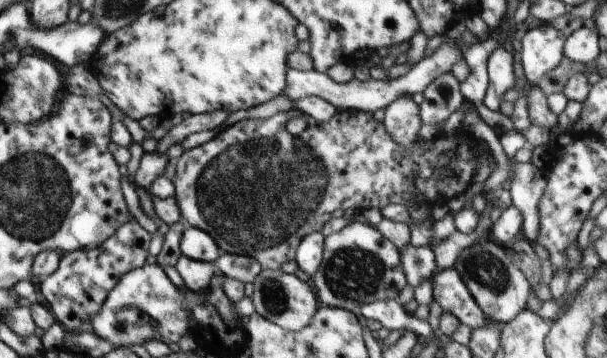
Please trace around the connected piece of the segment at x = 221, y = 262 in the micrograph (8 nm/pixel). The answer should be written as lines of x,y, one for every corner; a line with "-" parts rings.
221,252
214,263
217,272
245,283
254,283
262,270
261,264
253,256
242,256

